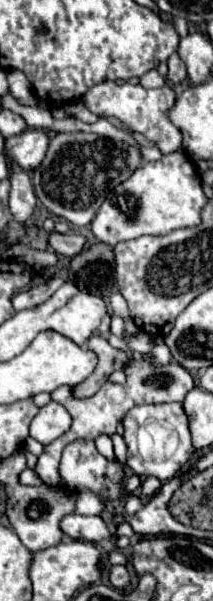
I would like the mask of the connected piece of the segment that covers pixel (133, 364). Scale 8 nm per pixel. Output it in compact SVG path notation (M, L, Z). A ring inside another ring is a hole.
M131 359L127 363L127 367L125 367L125 375L127 375L125 385L117 385L117 383L107 381L93 397L87 397L87 399L75 397L73 395L73 387L69 387L69 385L63 385L63 387L59 387L59 389L55 389L51 393L51 399L61 403L69 411L69 415L73 417L73 425L71 425L69 433L61 435L53 443L45 445L41 457L39 457L37 465L35 465L37 475L47 485L51 485L51 487L59 487L61 485L57 465L60 463L61 453L63 453L67 443L71 443L75 439L97 439L101 433L113 435L117 431L117 425L121 423L125 413L133 405L141 405L141 403L169 403L169 401L179 401L181 403L185 399L185 395L195 387L191 373L183 365L179 365L177 361L171 361L167 365L153 365L153 363L145 361L145 359Z

